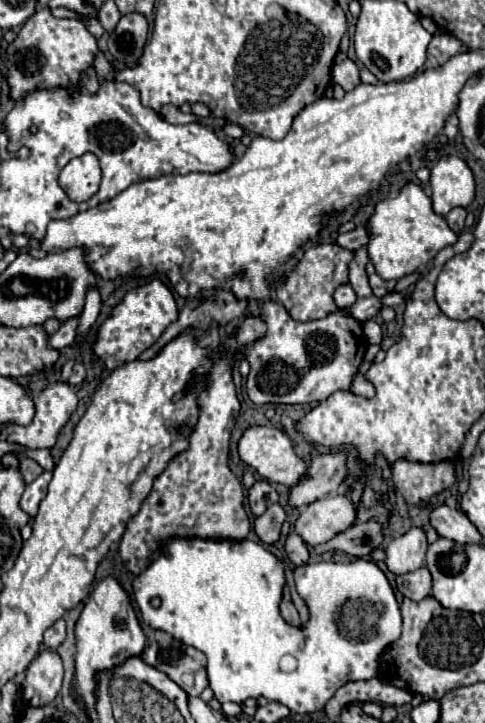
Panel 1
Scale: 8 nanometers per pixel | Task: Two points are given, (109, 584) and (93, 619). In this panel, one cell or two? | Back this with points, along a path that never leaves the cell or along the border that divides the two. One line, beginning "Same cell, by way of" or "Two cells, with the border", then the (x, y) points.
Same cell, by way of (108, 611)

